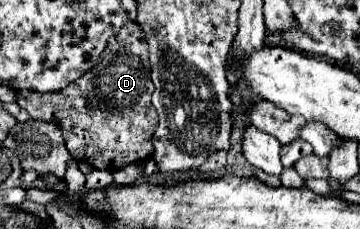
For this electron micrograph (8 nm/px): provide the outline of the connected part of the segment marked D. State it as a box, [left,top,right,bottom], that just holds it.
[16,23,158,163]

